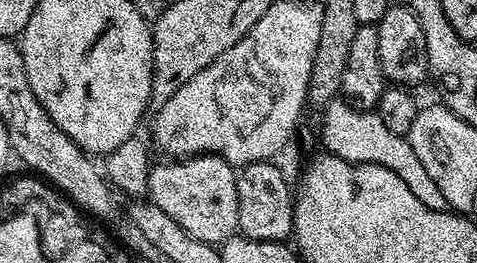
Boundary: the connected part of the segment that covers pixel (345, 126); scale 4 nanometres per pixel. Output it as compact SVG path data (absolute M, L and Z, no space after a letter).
M332 104L322 111L323 114L323 138L327 141L326 149L330 153L338 155L346 162L368 162L389 168L409 184L409 192L434 210L448 209L445 196L441 196L441 188L433 184L433 179L429 177L429 172L417 160L417 152L412 148L411 143L401 134L389 132L385 128L384 121L377 112L372 112L367 108L356 108L354 105L339 106Z

